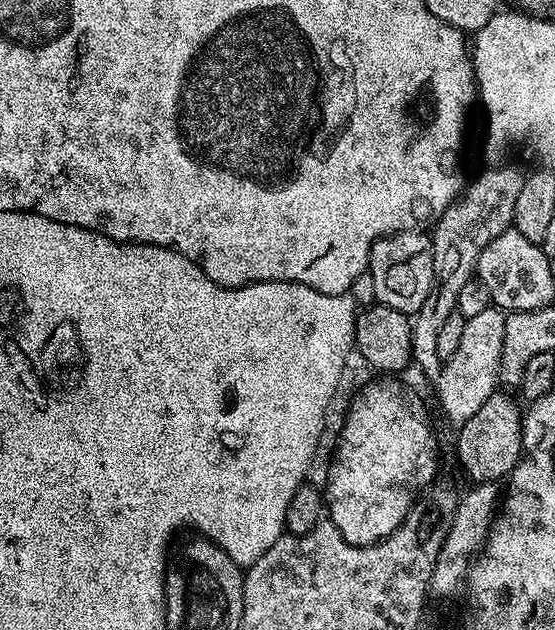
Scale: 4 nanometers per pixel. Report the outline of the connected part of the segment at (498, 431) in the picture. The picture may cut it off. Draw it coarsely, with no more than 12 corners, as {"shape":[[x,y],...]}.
{"shape":[[498,389],[459,424],[456,455],[473,484],[511,475],[522,407]]}

